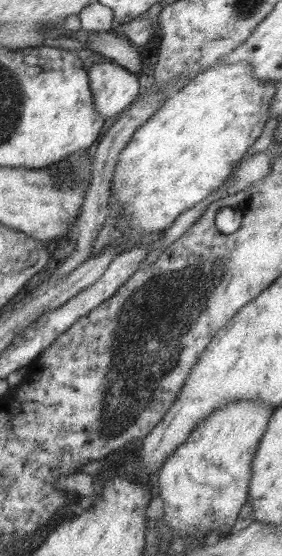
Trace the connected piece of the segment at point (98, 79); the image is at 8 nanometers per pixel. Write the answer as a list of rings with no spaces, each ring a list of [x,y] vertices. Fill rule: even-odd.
[[[101,57],[94,62],[86,72],[88,87],[95,111],[103,119],[109,119],[121,113],[133,99],[136,99],[135,95],[139,93],[138,80],[135,74],[114,65],[107,58]]]

